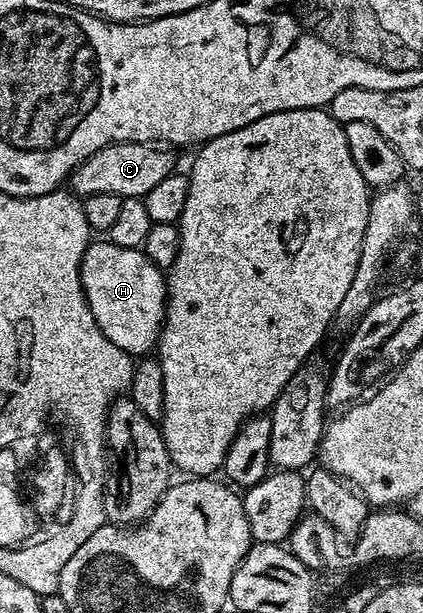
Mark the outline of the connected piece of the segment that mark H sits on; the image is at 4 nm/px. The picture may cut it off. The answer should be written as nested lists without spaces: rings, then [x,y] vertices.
[[[109,239],[91,240],[80,263],[80,279],[86,302],[94,316],[94,324],[104,331],[108,339],[112,339],[112,343],[116,343],[116,347],[131,355],[146,355],[157,346],[162,320],[166,318],[166,278],[163,270],[158,269],[156,263],[152,263],[152,259],[148,259],[141,249],[116,247],[116,243]]]

